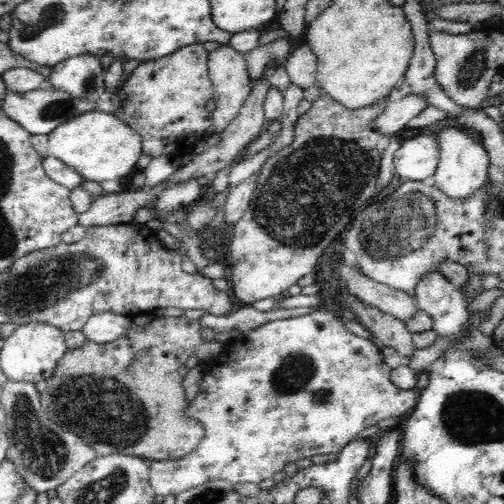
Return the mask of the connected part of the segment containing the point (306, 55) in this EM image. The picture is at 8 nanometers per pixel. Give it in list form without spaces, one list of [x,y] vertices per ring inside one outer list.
[[[306,44],[293,50],[283,64],[291,83],[302,90],[317,84],[317,65],[317,57],[311,47]]]

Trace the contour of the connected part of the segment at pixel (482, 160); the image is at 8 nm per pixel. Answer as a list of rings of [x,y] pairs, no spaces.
[[[448,126],[435,134],[440,145],[440,160],[436,174],[432,176],[433,181],[439,183],[446,195],[463,199],[487,181],[488,170],[491,169],[491,156],[483,145],[482,139],[466,127]]]

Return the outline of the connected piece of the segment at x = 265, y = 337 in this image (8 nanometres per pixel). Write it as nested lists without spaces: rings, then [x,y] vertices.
[[[322,307],[312,314],[305,314],[298,317],[290,317],[280,320],[265,322],[262,326],[242,333],[237,338],[229,340],[223,345],[223,350],[218,357],[207,359],[202,362],[204,367],[203,380],[200,381],[200,388],[194,402],[187,405],[184,414],[188,418],[194,418],[204,425],[204,434],[197,444],[197,447],[189,452],[184,458],[175,461],[153,461],[149,467],[152,490],[158,496],[177,496],[184,490],[196,488],[211,480],[226,480],[230,483],[249,482],[250,484],[260,484],[266,478],[272,478],[276,472],[284,471],[288,462],[296,464],[300,458],[311,458],[316,454],[330,454],[330,452],[340,452],[350,441],[353,441],[364,428],[374,426],[380,420],[386,420],[390,416],[402,416],[410,412],[418,402],[419,395],[413,389],[401,389],[391,381],[391,370],[384,363],[382,350],[378,350],[378,345],[372,344],[364,337],[354,336],[344,328],[344,324],[338,320],[335,312],[328,311]]]

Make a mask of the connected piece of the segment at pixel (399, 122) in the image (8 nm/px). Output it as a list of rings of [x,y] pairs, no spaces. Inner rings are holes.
[[[406,96],[400,100],[390,101],[382,110],[382,114],[374,118],[372,131],[378,131],[388,139],[390,135],[402,131],[412,118],[416,118],[428,106],[429,103],[424,96]]]

